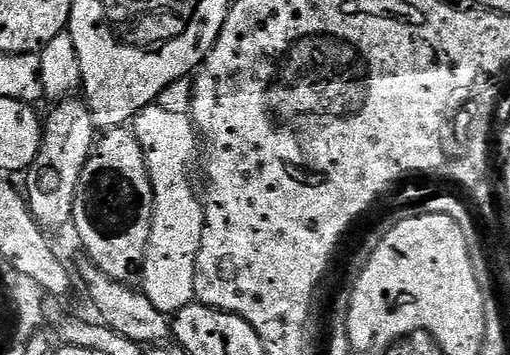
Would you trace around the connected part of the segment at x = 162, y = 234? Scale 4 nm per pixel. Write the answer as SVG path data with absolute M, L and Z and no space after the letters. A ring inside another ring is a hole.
M159 105L144 108L144 131L142 142L144 156L150 173L150 181L154 189L154 217L152 218L152 242L146 249L144 258L144 274L141 278L142 292L150 299L150 303L166 316L175 316L183 307L189 307L196 298L194 293L194 265L198 257L198 245L202 245L202 229L204 228L205 204L196 196L192 188L192 175L188 170L192 167L192 154L198 151L198 132L188 115L177 115Z

